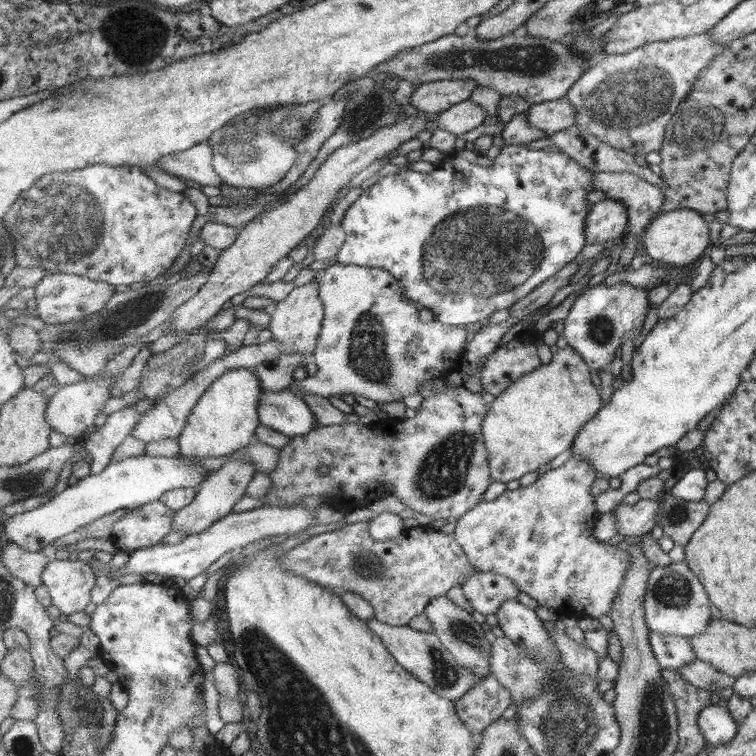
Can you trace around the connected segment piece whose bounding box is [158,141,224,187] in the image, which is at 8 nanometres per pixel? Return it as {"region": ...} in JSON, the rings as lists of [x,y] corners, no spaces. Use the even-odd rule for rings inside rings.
{"region":[[[210,141],[164,156],[158,166],[170,175],[191,179],[201,185],[220,187],[224,184],[222,175],[214,166],[214,145]]]}

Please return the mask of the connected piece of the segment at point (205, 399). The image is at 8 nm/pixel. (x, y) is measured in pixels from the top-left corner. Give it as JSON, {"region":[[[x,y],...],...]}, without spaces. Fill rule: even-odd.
{"region":[[[240,367],[216,379],[194,408],[189,426],[180,437],[181,456],[220,458],[248,448],[256,441],[258,428],[262,426],[260,402],[265,391],[262,377],[252,367]]]}

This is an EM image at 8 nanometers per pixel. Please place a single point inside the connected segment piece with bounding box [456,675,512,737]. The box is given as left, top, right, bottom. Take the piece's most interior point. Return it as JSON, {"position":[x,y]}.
{"position":[488,700]}

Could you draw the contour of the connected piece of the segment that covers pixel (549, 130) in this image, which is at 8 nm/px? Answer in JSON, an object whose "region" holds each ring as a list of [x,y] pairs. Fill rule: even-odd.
{"region":[[[568,99],[532,104],[528,110],[530,125],[546,131],[546,136],[574,125],[576,107]]]}

